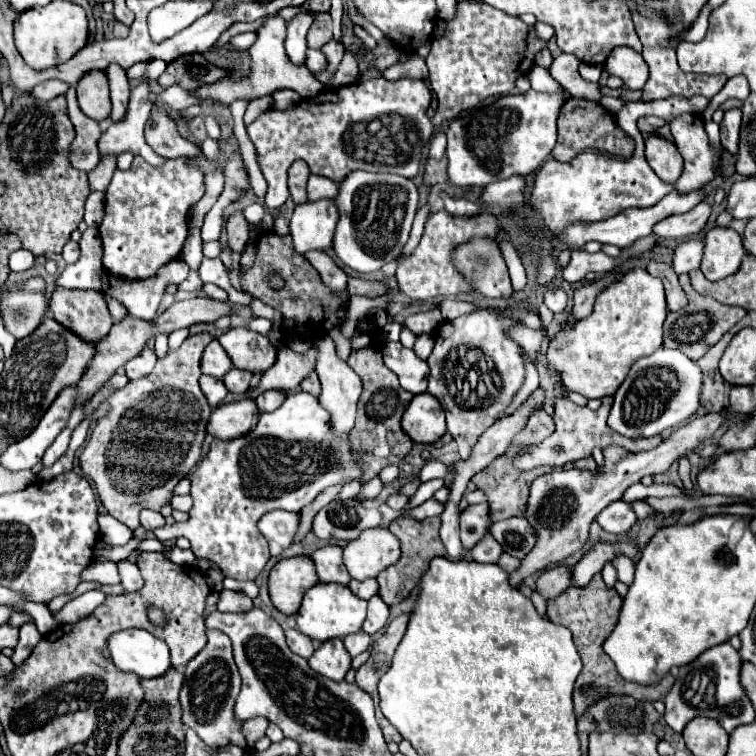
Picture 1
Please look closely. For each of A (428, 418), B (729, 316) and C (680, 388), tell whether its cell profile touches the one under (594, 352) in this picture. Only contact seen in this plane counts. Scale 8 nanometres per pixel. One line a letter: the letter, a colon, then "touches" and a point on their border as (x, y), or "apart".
A: apart
B: touches (662, 328)
C: touches (626, 376)

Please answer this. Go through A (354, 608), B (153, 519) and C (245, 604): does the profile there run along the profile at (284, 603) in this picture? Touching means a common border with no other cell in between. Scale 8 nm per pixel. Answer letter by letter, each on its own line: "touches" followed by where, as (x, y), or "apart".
A: touches (303, 596)
B: apart
C: apart

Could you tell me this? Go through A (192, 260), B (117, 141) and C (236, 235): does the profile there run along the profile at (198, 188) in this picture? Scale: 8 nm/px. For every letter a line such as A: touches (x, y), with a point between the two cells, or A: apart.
A: touches (184, 242)
B: touches (149, 162)
C: apart

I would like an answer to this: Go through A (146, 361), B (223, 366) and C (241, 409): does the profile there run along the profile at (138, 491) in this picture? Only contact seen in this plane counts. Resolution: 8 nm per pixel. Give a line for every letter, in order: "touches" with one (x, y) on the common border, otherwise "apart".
A: touches (147, 374)
B: touches (202, 355)
C: touches (208, 421)

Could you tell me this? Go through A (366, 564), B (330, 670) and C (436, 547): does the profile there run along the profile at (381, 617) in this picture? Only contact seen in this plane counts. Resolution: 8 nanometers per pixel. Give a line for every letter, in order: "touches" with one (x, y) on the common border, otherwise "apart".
A: apart
B: apart
C: touches (383, 600)

